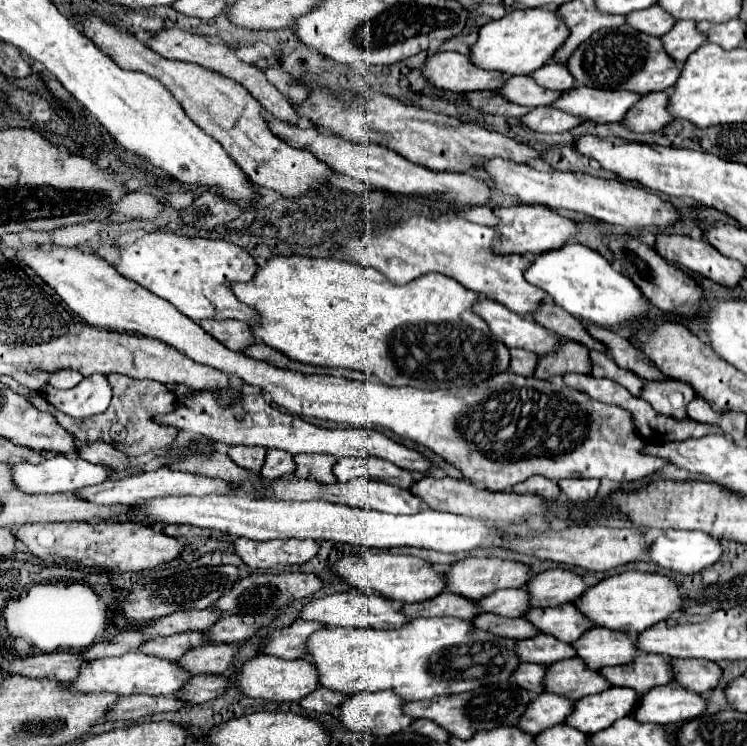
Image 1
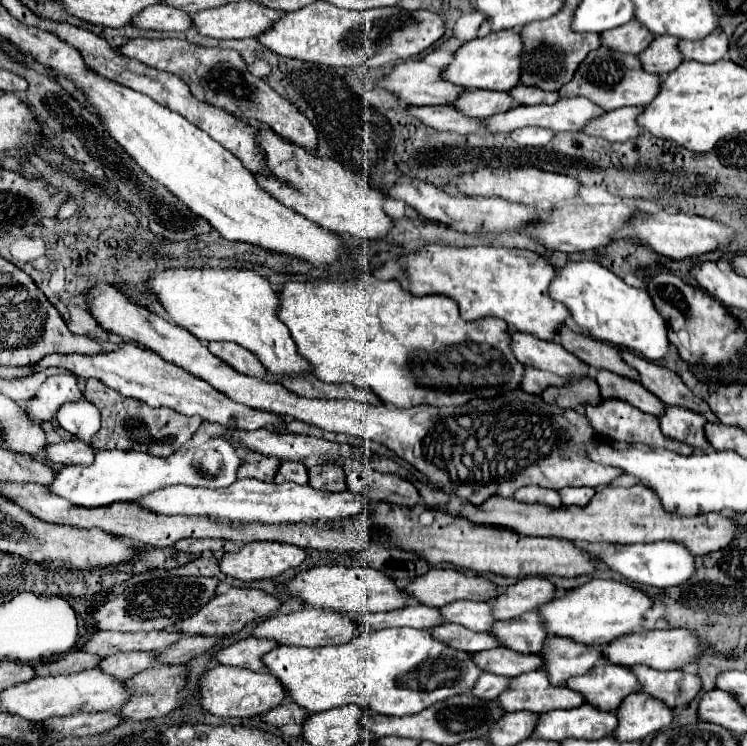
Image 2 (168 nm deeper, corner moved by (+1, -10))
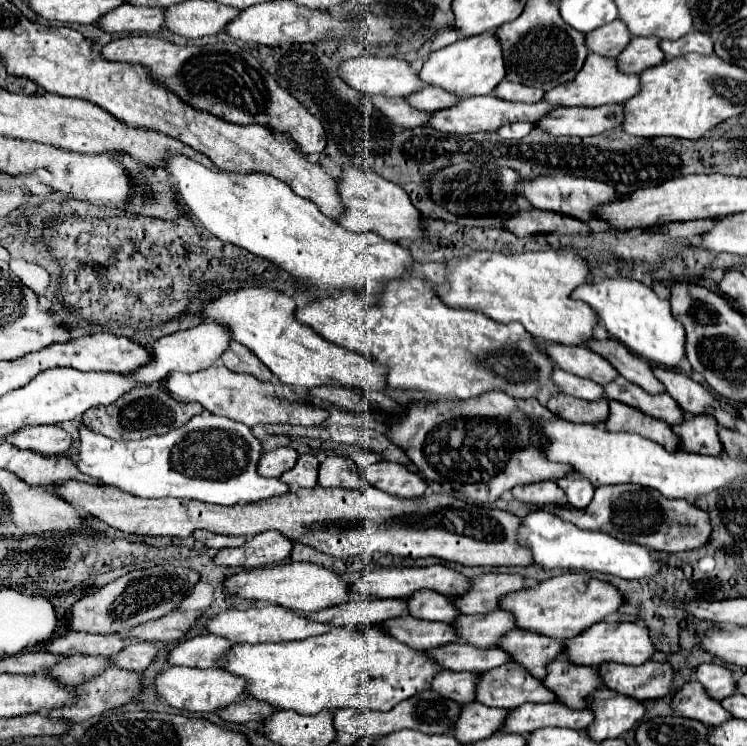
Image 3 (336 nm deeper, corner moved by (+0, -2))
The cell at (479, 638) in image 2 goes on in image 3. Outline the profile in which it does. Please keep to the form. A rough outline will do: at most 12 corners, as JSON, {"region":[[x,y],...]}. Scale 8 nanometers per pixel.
{"region":[[393,618],[379,624],[395,640],[429,650],[455,642],[445,622]]}

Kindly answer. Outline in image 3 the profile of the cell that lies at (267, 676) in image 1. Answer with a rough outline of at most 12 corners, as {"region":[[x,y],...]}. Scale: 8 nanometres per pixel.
{"region":[[167,668],[153,686],[185,712],[215,712],[247,682],[219,668]]}

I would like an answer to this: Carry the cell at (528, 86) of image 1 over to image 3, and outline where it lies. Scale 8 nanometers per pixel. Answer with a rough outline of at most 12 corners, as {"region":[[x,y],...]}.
{"region":[[425,86],[409,94],[417,110],[441,110],[459,102],[443,88]]}

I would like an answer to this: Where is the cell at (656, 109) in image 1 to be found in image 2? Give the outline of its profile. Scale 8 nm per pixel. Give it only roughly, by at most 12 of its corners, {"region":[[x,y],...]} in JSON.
{"region":[[616,108],[590,122],[582,132],[608,142],[642,134],[644,108]]}

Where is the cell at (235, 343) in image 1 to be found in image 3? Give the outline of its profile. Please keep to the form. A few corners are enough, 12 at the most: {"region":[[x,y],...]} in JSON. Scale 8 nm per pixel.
{"region":[[231,342],[221,360],[233,372],[251,374],[263,382],[271,370],[239,342]]}

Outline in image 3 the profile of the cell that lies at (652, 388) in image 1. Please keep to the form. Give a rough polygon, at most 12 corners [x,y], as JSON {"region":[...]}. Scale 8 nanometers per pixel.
{"region":[[685,416],[679,450],[723,454],[713,416]]}

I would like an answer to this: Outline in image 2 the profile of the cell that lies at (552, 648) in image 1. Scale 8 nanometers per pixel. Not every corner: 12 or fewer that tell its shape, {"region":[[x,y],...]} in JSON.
{"region":[[502,646],[474,654],[486,672],[510,678],[538,670],[538,654]]}

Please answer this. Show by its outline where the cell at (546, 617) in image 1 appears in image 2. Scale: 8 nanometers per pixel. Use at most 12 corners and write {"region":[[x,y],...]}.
{"region":[[538,612],[494,622],[502,646],[540,654],[548,638]]}

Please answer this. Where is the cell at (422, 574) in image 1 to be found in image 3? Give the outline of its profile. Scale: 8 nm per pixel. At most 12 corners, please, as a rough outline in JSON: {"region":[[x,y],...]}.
{"region":[[311,562],[241,570],[229,594],[313,612],[349,600],[349,584]]}

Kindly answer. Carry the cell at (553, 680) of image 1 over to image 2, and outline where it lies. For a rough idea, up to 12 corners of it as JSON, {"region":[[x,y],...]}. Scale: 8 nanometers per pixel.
{"region":[[544,668],[512,678],[498,698],[506,712],[544,714],[586,698],[552,686]]}

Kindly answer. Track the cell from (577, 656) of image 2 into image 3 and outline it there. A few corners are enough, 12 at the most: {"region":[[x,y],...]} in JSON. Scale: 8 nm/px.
{"region":[[515,628],[499,648],[545,678],[563,642]]}

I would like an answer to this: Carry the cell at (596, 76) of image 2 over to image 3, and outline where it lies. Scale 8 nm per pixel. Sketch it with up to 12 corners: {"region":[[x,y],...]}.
{"region":[[589,54],[581,72],[545,92],[555,106],[621,104],[639,76]]}

